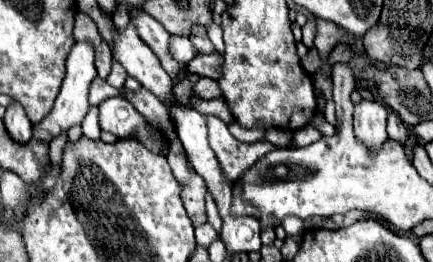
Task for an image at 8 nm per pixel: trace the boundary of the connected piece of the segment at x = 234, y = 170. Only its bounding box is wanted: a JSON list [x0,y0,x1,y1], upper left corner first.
[207,116,277,184]

